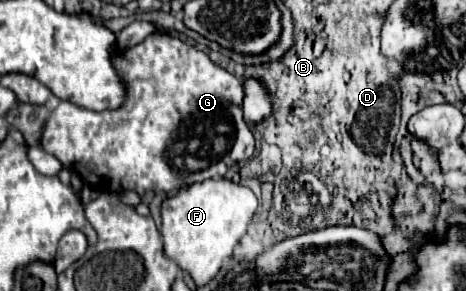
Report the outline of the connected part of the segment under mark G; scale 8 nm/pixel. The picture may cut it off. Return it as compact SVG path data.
M154 34L154 36L148 36L142 44L136 44L134 48L128 48L126 52L118 52L114 56L114 66L118 68L118 72L122 72L122 80L128 88L128 98L126 98L126 104L122 104L122 108L92 112L92 110L86 110L82 106L76 106L72 102L62 100L58 104L58 108L52 112L52 116L46 124L44 136L42 136L42 148L48 154L56 156L66 168L74 170L82 178L82 182L86 182L88 186L92 186L100 192L124 192L124 190L134 190L138 194L156 192L156 190L172 192L172 190L178 190L182 186L190 186L194 182L202 182L202 180L208 180L208 178L222 178L222 176L226 176L230 166L234 166L236 162L244 162L254 154L254 136L252 136L250 128L246 128L246 122L242 120L242 84L234 74L230 74L224 68L216 66L204 52L200 52L194 46L182 42L180 38Z

